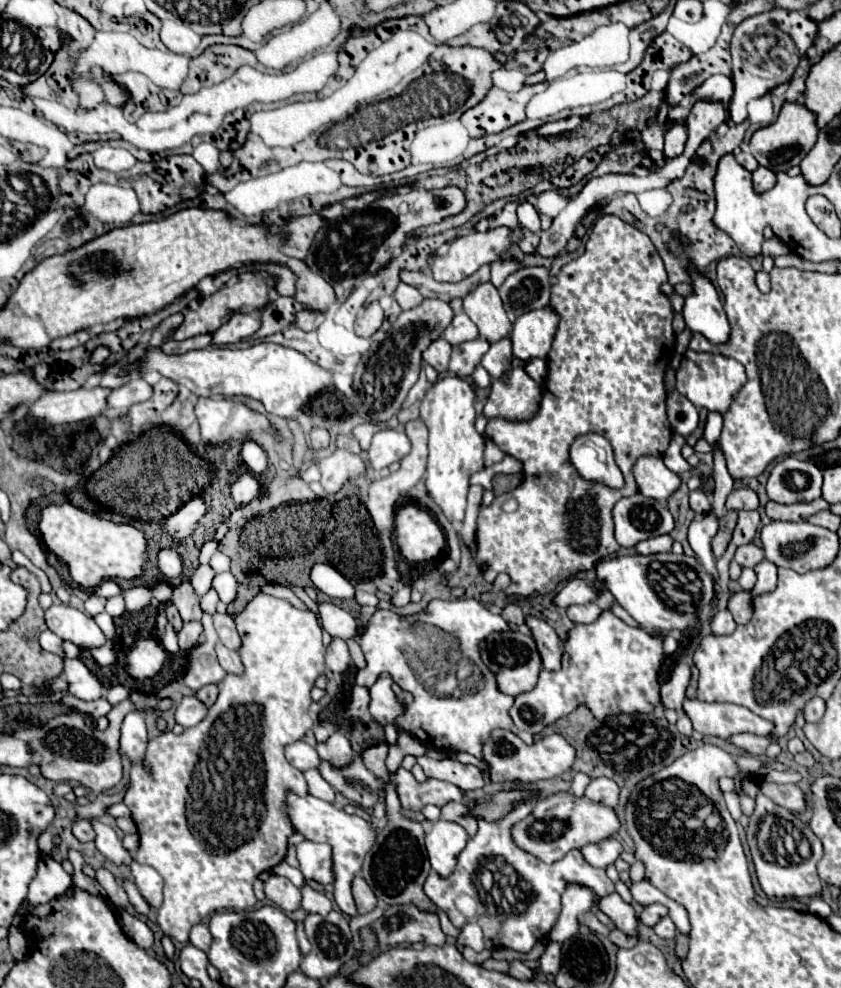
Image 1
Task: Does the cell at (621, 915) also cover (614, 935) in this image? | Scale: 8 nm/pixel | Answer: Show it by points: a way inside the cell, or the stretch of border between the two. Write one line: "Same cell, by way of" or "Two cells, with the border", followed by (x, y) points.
Two cells, with the border (615, 928), (618, 928), (622, 933), (624, 933), (624, 935), (627, 935), (628, 937), (639, 938)

